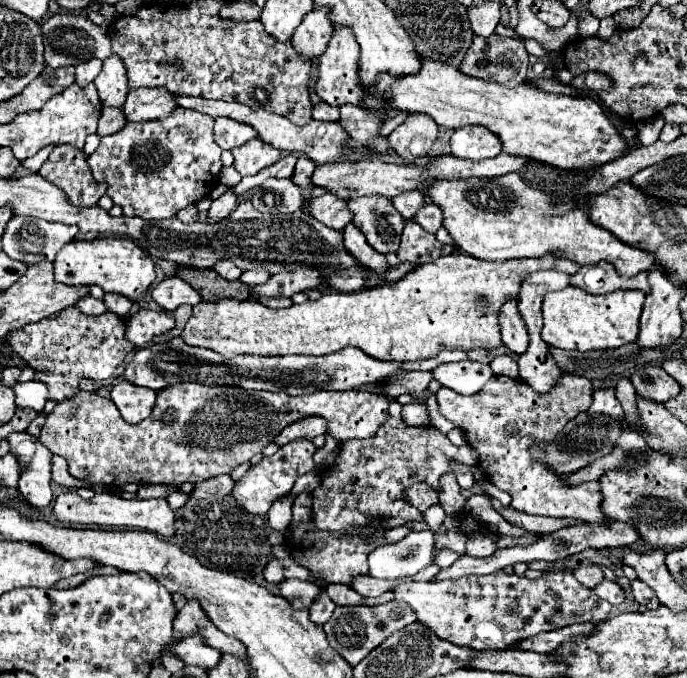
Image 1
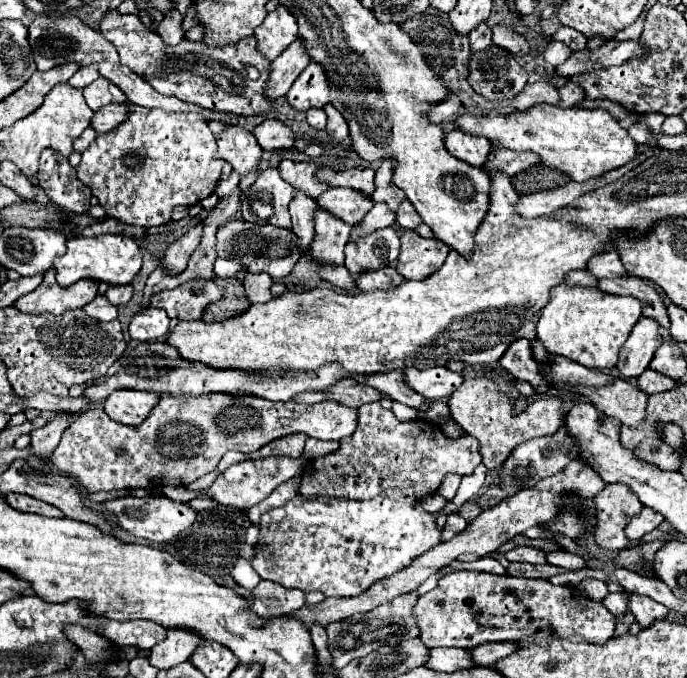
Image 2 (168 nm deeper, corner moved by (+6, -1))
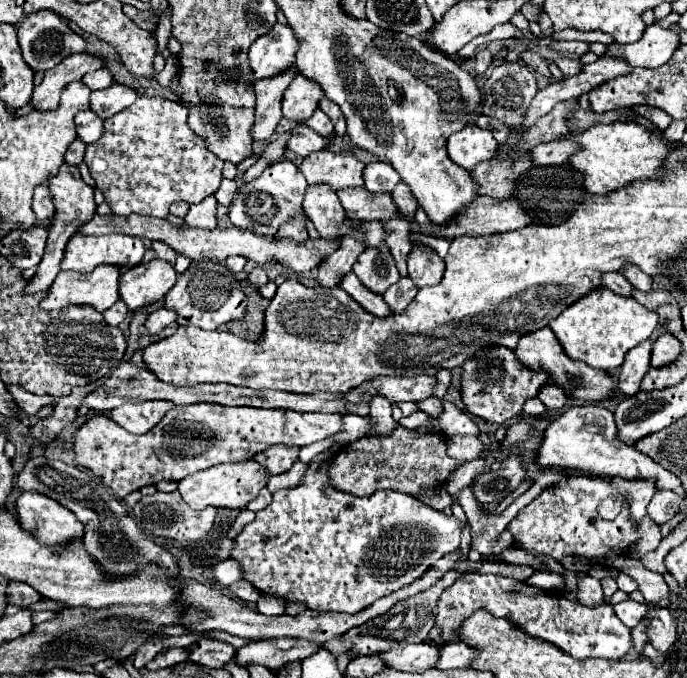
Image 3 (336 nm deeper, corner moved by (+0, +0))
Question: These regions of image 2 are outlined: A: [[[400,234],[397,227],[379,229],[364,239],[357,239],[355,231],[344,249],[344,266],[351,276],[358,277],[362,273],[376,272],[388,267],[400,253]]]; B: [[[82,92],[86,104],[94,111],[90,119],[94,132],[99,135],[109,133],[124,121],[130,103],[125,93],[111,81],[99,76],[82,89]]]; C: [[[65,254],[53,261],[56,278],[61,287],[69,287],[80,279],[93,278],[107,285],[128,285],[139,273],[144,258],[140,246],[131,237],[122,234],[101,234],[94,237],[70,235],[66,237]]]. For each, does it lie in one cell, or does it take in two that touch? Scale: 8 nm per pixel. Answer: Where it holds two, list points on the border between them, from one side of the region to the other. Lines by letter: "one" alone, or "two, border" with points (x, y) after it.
A: one
B: two, border (127, 102), (104, 104), (94, 112)
C: one

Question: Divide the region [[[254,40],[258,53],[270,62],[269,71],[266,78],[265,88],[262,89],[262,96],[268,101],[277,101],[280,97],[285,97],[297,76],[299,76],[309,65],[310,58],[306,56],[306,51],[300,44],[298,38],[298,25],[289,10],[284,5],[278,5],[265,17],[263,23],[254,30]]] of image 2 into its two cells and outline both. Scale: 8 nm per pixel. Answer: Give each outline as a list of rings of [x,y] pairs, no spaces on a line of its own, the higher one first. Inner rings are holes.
[[[280,4],[254,30],[257,51],[267,62],[277,59],[296,39],[298,25],[295,16]]]
[[[300,38],[291,44],[277,59],[270,62],[266,78],[265,88],[262,89],[262,96],[268,101],[277,101],[285,97],[297,76],[299,76],[309,65],[310,58],[300,44]]]

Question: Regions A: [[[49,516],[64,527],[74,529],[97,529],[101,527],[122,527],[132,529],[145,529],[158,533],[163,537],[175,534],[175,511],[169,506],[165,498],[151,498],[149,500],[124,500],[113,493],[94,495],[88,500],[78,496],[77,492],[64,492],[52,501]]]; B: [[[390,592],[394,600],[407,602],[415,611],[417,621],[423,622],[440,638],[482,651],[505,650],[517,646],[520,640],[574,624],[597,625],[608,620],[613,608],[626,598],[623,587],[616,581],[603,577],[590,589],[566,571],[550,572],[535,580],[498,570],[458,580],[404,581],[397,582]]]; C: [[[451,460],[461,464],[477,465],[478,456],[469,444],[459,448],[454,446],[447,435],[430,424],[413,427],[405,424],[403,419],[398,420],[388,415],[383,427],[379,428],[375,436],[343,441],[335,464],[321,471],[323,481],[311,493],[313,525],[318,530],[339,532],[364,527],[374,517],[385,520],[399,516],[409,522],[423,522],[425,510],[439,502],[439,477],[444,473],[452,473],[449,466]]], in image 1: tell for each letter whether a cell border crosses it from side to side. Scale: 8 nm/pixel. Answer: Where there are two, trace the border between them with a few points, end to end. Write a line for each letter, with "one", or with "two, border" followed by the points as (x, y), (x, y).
A: one
B: two, border (592, 589), (598, 597), (606, 600), (613, 607)
C: two, border (439, 489), (426, 480), (415, 480), (403, 490), (401, 497), (422, 513)

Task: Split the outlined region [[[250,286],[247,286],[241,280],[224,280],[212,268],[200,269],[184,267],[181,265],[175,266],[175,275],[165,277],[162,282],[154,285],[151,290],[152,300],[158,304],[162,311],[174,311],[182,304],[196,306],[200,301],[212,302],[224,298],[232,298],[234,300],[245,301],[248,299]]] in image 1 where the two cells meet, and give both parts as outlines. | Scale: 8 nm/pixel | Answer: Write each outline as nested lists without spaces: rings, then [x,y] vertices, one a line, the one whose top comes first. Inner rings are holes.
[[[175,266],[175,275],[191,283],[193,288],[199,292],[202,301],[212,302],[224,298],[245,301],[248,299],[250,286],[241,280],[224,280],[212,268],[200,269]]]
[[[179,276],[165,277],[162,282],[154,285],[150,290],[152,300],[158,304],[162,311],[174,311],[182,304],[196,306],[199,304],[201,295]]]

